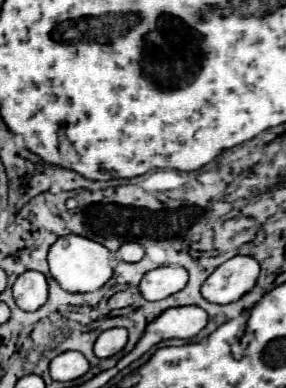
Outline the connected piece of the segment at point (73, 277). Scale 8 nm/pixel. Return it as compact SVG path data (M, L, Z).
M64 235L58 237L50 251L48 251L48 265L50 265L50 275L56 279L56 283L68 291L68 293L88 293L100 289L108 277L112 277L112 259L110 251L82 235Z

